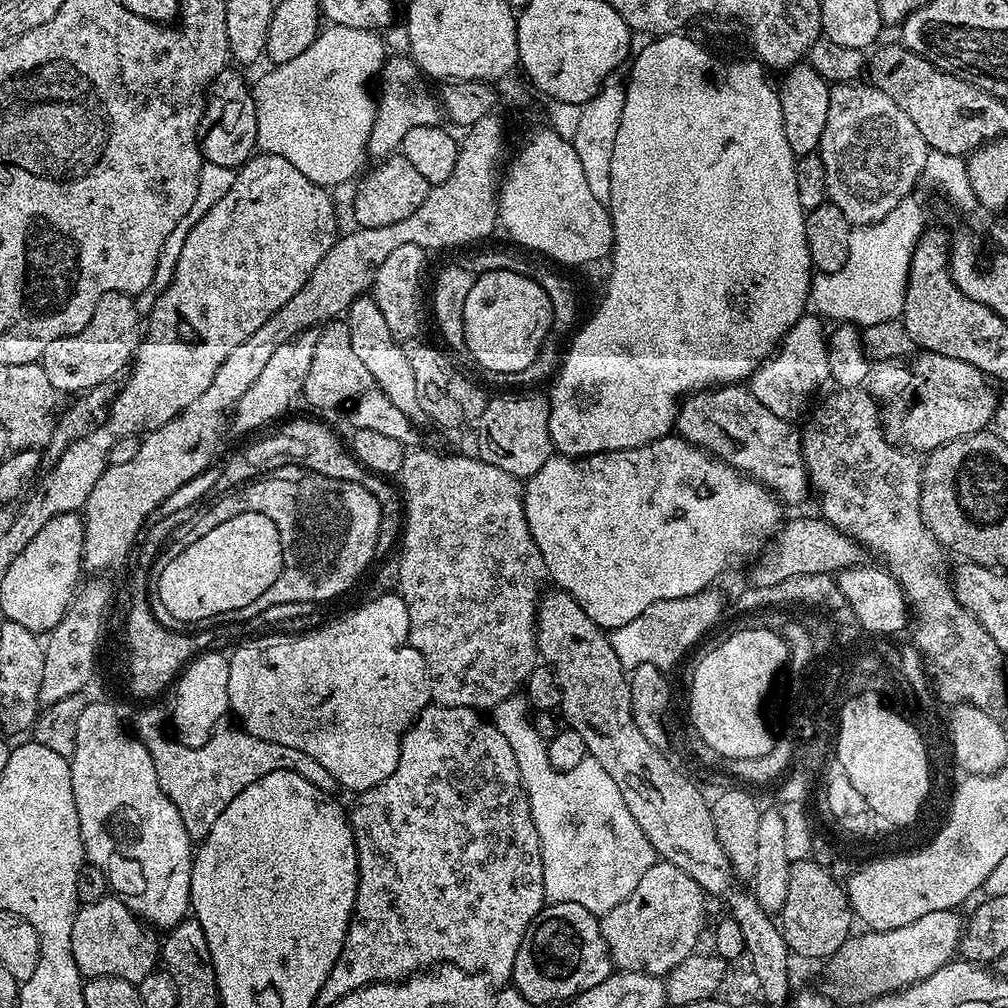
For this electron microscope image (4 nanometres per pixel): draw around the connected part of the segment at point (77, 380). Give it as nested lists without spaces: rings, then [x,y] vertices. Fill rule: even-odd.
[[[107,292],[98,298],[90,322],[78,334],[54,338],[38,362],[46,370],[46,378],[50,378],[50,386],[54,386],[56,393],[83,394],[100,384],[115,381],[115,376],[133,363],[141,339],[142,314],[136,308],[136,300],[125,292]]]

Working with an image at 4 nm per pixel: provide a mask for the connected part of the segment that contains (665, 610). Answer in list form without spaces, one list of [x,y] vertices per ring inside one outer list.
[[[700,593],[686,598],[670,598],[662,602],[654,602],[654,606],[646,606],[634,622],[626,622],[626,626],[611,629],[610,639],[614,646],[614,654],[622,662],[626,670],[643,664],[653,664],[665,670],[671,670],[684,655],[700,640],[700,635],[715,620],[720,620],[722,613],[716,609],[719,596],[702,596]]]

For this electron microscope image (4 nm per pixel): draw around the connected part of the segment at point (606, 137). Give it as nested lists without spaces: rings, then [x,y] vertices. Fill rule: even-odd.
[[[620,70],[613,72],[604,80],[598,95],[590,102],[581,105],[579,116],[572,133],[571,141],[575,146],[575,153],[581,159],[582,170],[589,183],[593,197],[605,206],[610,200],[610,163],[614,154],[614,138],[618,134],[618,125],[621,122],[622,106],[625,105],[625,90],[627,75]]]

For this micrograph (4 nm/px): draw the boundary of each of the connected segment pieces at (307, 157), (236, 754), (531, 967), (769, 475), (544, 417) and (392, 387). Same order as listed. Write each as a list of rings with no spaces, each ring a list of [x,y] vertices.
[[[337,24],[325,27],[316,40],[302,50],[302,54],[269,67],[269,72],[257,84],[251,85],[256,103],[257,149],[264,154],[286,158],[290,166],[298,166],[298,170],[315,184],[333,186],[346,183],[356,171],[359,173],[365,167],[368,139],[376,113],[373,93],[372,96],[368,93],[368,79],[379,73],[385,59],[386,45],[379,31]]]
[[[152,706],[141,707],[144,709],[137,714],[134,735],[142,742],[142,746],[146,746],[150,762],[154,762],[154,774],[158,774],[158,786],[162,786],[166,798],[178,806],[178,814],[182,814],[182,822],[193,842],[207,838],[210,826],[214,826],[218,814],[222,814],[222,810],[226,810],[226,806],[230,806],[230,802],[234,802],[234,798],[238,798],[238,794],[242,794],[250,782],[258,782],[258,778],[271,772],[297,772],[318,786],[318,790],[329,794],[337,791],[338,785],[330,770],[314,762],[310,754],[294,750],[294,746],[282,746],[278,742],[263,740],[239,726],[217,728],[206,746],[182,746],[169,735],[166,728],[164,733],[159,710],[148,707]]]
[[[578,902],[545,903],[544,909],[534,918],[534,922],[530,922],[522,938],[522,946],[518,946],[518,958],[514,958],[510,984],[522,994],[522,998],[526,998],[534,1006],[540,1006],[552,1004],[555,1000],[567,1002],[573,996],[590,990],[590,986],[606,982],[606,978],[610,978],[613,971],[612,955],[606,946],[606,938],[602,938],[597,913],[586,910],[586,906],[578,906]]]
[[[743,383],[703,388],[683,397],[676,409],[674,428],[686,442],[709,452],[749,480],[758,481],[785,505],[800,504],[810,496],[808,469],[800,453],[801,429],[793,421],[772,414]]]
[[[516,390],[513,396],[495,396],[489,399],[486,410],[480,420],[475,421],[474,435],[477,440],[479,459],[490,466],[498,466],[498,470],[506,470],[506,474],[517,478],[533,476],[554,454],[552,439],[550,438],[550,406],[548,396],[540,390]]]
[[[365,294],[348,307],[346,323],[350,330],[350,343],[358,353],[358,359],[364,363],[366,370],[370,370],[370,378],[375,387],[380,389],[402,414],[406,414],[414,422],[421,419],[420,403],[418,402],[418,389],[414,383],[414,374],[410,367],[410,361],[406,359],[404,345],[390,334],[390,326],[386,326],[386,318],[382,310],[378,310],[375,300],[371,295]]]

